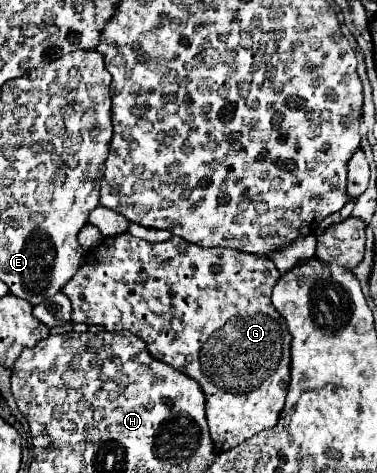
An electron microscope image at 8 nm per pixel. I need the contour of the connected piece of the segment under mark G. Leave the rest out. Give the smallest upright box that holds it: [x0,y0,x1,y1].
[61,233,291,451]

